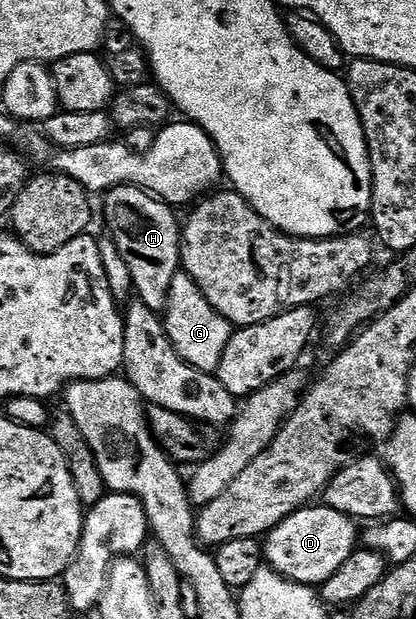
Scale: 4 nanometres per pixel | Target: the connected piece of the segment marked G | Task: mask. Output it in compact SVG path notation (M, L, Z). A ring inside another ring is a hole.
M181 271L174 275L174 283L170 283L168 298L162 310L162 320L164 333L181 359L198 371L215 374L218 363L222 361L222 351L226 351L226 343L230 343L234 327L225 317L218 315L214 307L210 307L206 295L202 295L198 283L194 283L188 273Z

